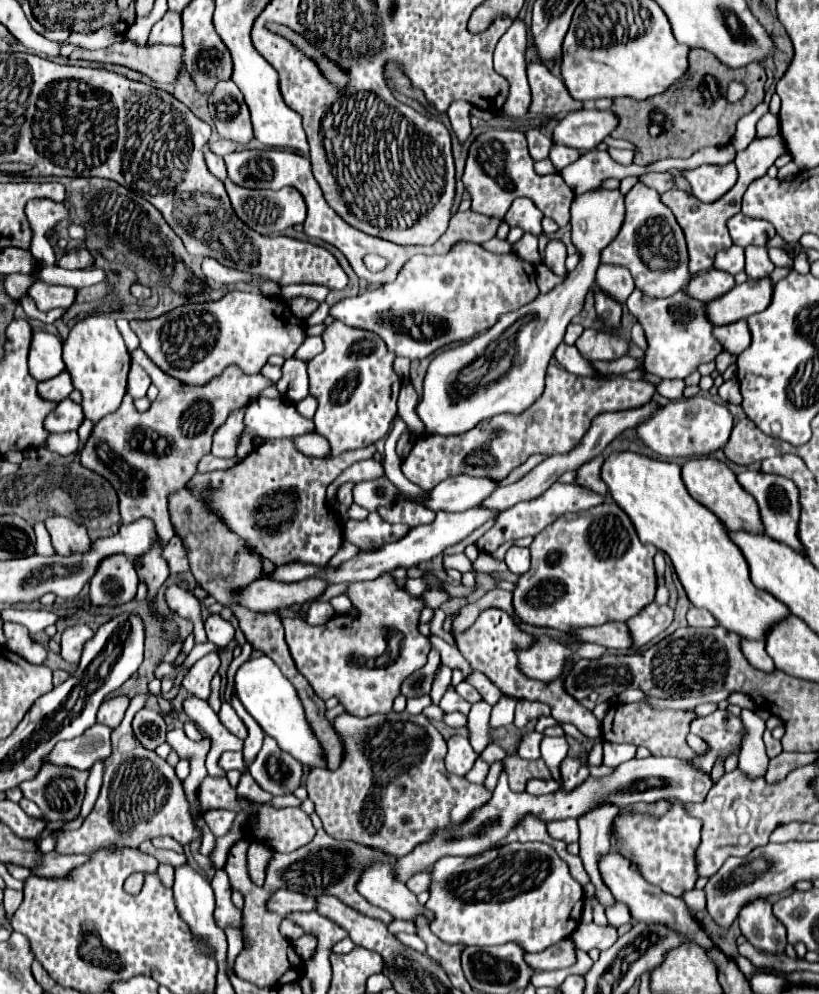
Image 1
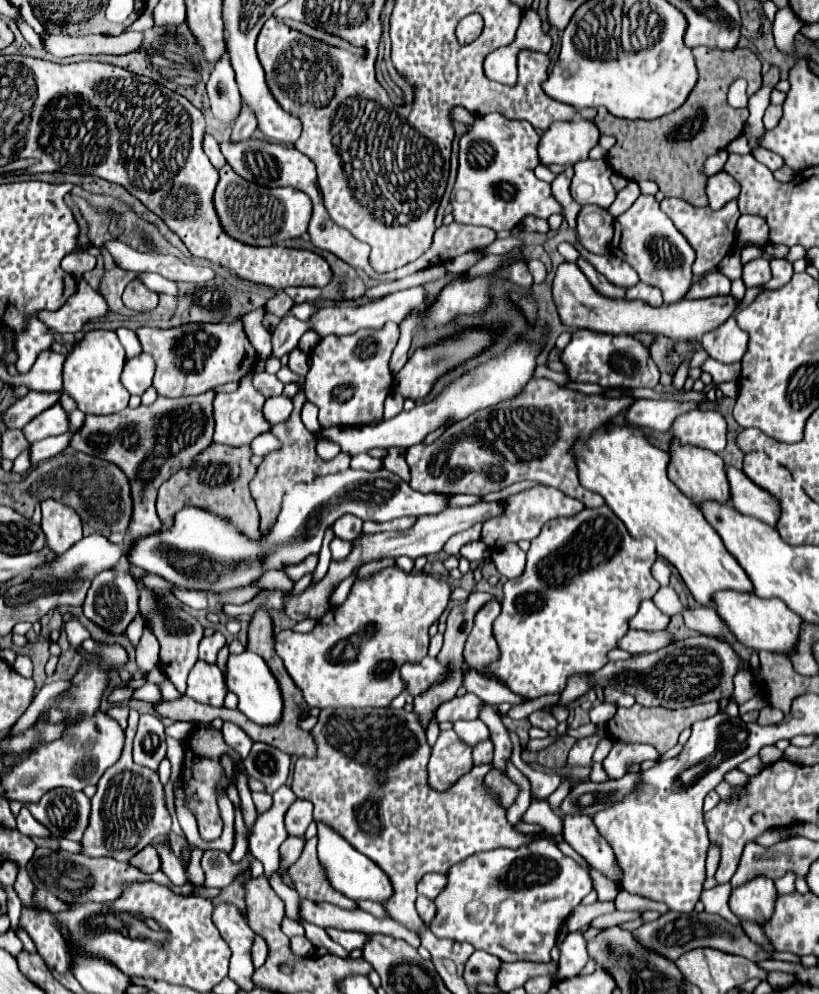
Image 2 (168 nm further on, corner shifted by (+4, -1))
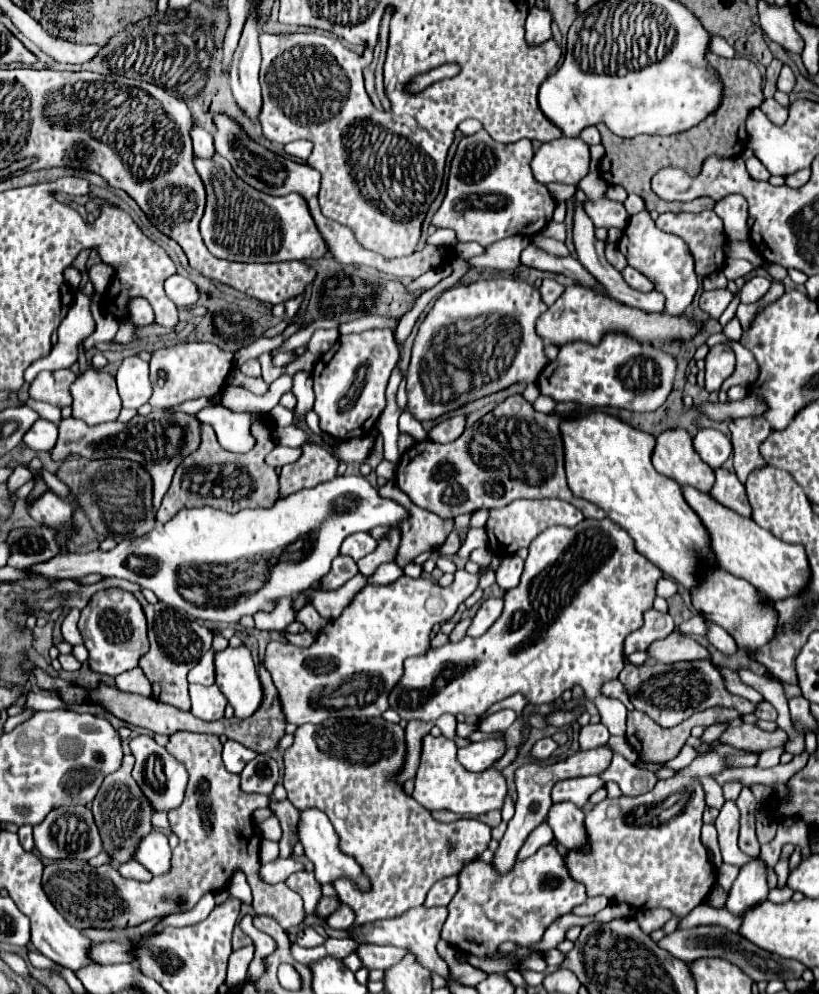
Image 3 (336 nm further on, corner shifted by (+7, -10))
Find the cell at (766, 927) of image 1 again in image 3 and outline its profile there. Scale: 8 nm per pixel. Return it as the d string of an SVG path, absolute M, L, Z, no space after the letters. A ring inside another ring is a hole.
M761 859L747 863L741 867L729 895L727 895L727 911L735 917L741 917L747 909L763 903L767 899L769 887L767 887L767 875L765 875L765 863Z

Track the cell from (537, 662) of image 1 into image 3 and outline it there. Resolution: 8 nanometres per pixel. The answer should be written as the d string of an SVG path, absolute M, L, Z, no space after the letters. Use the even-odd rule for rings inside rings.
M583 519L581 523L577 523L575 527L549 527L545 529L541 535L537 535L531 545L529 545L529 557L525 559L525 571L521 575L521 583L515 587L515 589L509 589L505 593L505 607L503 607L503 613L501 617L489 627L489 631L481 637L463 637L459 643L445 643L443 647L439 649L431 649L427 651L425 655L419 655L419 657L409 657L405 661L405 675L401 677L401 681L397 683L397 687L393 689L393 693L389 695L389 705L393 711L397 711L401 715L403 721L411 721L411 719L421 719L421 721L437 721L437 717L441 717L443 713L451 713L451 715L457 715L457 713L463 713L467 719L473 719L473 717L479 717L483 715L493 703L505 699L505 697L511 697L515 693L521 693L531 705L543 705L543 703L553 703L557 701L563 691L567 689L573 689L575 685L583 687L583 693L585 693L585 699L589 699L591 703L595 703L599 715L601 715L601 723L607 725L609 733L611 735L625 735L625 717L627 717L627 709L621 701L617 699L609 699L605 695L601 695L601 687L603 683L615 679L621 669L623 669L623 657L625 657L625 651L623 651L623 641L625 637L639 629L641 623L643 623L643 611L651 609L653 607L653 599L655 599L655 585L659 581L659 577L663 575L663 571L659 567L655 567L649 559L641 557L641 553L635 549L635 543L633 539L621 529L617 527L611 519Z

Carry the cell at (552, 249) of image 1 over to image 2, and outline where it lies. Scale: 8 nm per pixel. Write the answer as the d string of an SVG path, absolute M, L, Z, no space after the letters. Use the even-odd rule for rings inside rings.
M564 262L556 270L554 286L552 286L554 304L558 310L558 316L564 326L570 328L586 328L592 332L604 332L604 334L652 334L652 336L666 336L672 340L690 340L690 338L702 338L706 332L714 330L716 326L724 324L736 310L738 302L732 296L714 296L704 300L680 300L668 306L650 306L642 300L610 300L598 294L588 278L580 272L576 264Z

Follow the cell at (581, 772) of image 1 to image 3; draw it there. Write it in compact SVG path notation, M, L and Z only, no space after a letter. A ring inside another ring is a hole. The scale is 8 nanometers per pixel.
M597 723L597 725L585 725L581 727L581 733L579 733L579 749L581 751L591 751L591 749L597 749L597 747L603 747L607 745L609 741L609 731L603 723Z

